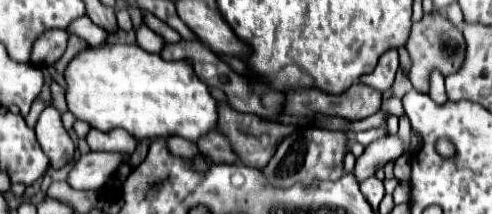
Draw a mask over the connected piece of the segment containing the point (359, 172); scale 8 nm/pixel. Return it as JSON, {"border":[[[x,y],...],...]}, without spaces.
{"border":[[[387,135],[373,141],[371,145],[365,147],[365,153],[355,163],[355,169],[353,169],[355,179],[361,183],[365,181],[365,177],[373,177],[377,169],[381,169],[387,161],[401,157],[403,153],[409,153],[409,147],[405,149],[397,135]]]}

